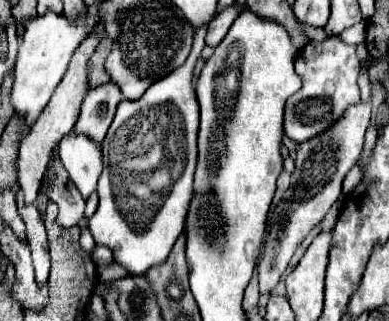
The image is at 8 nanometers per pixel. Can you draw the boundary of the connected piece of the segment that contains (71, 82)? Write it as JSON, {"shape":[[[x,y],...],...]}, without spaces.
{"shape":[[[89,36],[81,42],[81,46],[75,50],[67,72],[63,76],[63,80],[59,82],[59,86],[55,88],[55,94],[51,96],[49,104],[45,106],[45,110],[41,112],[39,120],[31,126],[29,134],[21,140],[21,148],[19,148],[19,158],[17,158],[17,190],[23,194],[25,204],[33,204],[37,198],[37,192],[41,188],[43,176],[47,172],[49,160],[51,160],[51,152],[57,148],[57,144],[61,142],[61,138],[65,134],[69,134],[77,122],[79,116],[79,106],[87,94],[87,60],[93,54],[95,46],[97,46],[97,38]]]}

